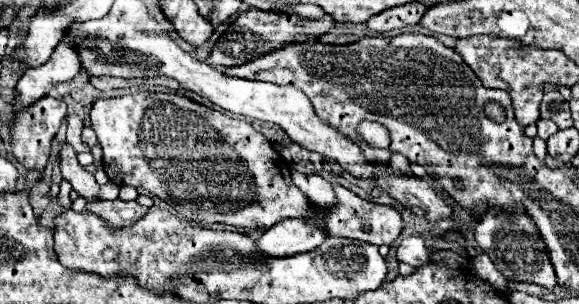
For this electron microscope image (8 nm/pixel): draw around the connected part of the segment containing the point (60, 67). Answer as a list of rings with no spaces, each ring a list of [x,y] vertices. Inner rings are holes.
[[[60,41],[48,63],[36,69],[26,69],[20,77],[16,89],[20,91],[20,99],[16,101],[16,109],[28,107],[40,97],[44,97],[56,83],[70,81],[82,69],[80,57],[72,43]]]

